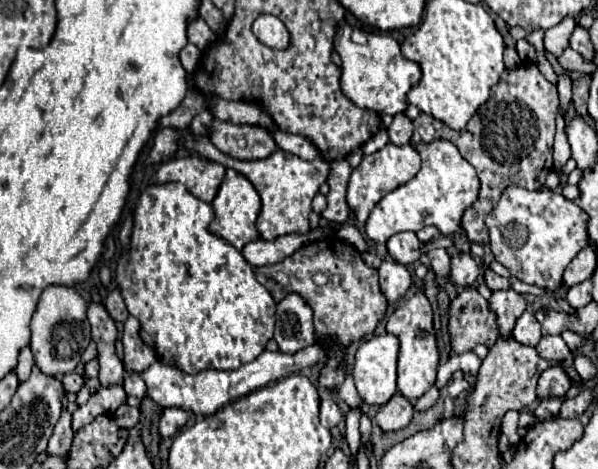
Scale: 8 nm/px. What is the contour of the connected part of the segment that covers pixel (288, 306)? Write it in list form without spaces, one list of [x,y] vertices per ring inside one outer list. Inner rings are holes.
[[[289,293],[277,303],[275,341],[285,353],[295,353],[315,341],[313,309],[297,293]]]

